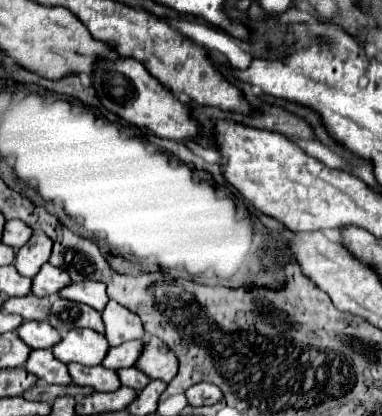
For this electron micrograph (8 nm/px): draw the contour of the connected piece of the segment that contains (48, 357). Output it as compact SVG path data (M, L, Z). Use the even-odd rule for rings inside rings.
M32 350L32 356L28 358L26 370L32 372L34 376L38 376L40 380L46 380L48 384L58 384L58 386L74 384L68 374L68 366L60 364L60 360L56 360L52 356L52 350L48 350L48 352Z

